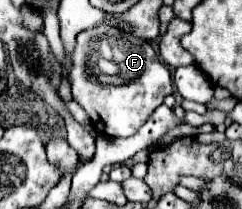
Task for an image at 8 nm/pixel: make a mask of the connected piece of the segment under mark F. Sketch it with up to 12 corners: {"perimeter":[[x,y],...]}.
{"perimeter":[[76,35],[68,79],[94,125],[134,135],[172,93],[152,45]]}

